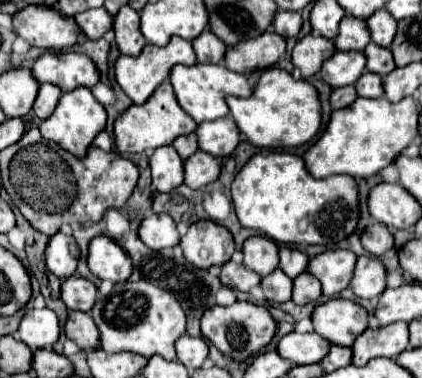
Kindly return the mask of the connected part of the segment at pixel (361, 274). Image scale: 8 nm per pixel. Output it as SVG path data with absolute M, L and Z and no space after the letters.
M360 256L352 278L352 290L356 296L372 300L386 290L386 268L374 256Z

